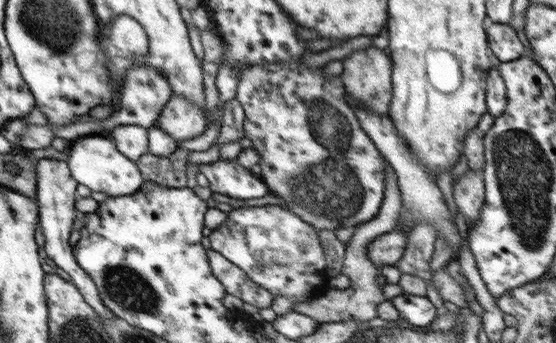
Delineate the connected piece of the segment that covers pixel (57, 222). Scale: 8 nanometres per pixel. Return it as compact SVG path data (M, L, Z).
M42 158L36 161L37 167L37 203L39 204L40 227L44 234L44 251L47 256L56 263L57 267L64 269L70 275L71 282L79 287L88 302L94 308L95 313L102 319L112 319L114 313L110 312L100 299L96 284L90 276L78 265L74 257L73 247L70 245L70 236L74 220L78 211L74 203L78 199L76 194L79 184L70 173L68 162L54 159Z

